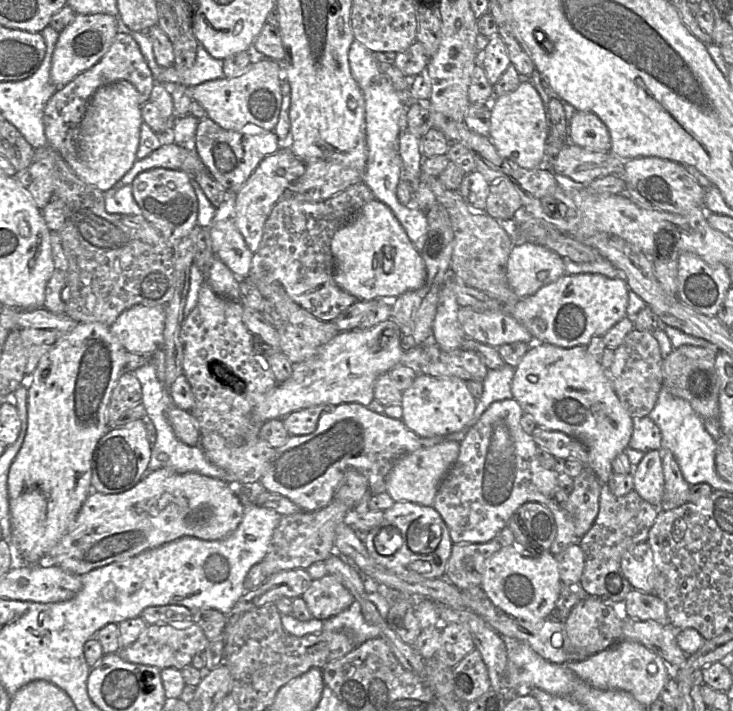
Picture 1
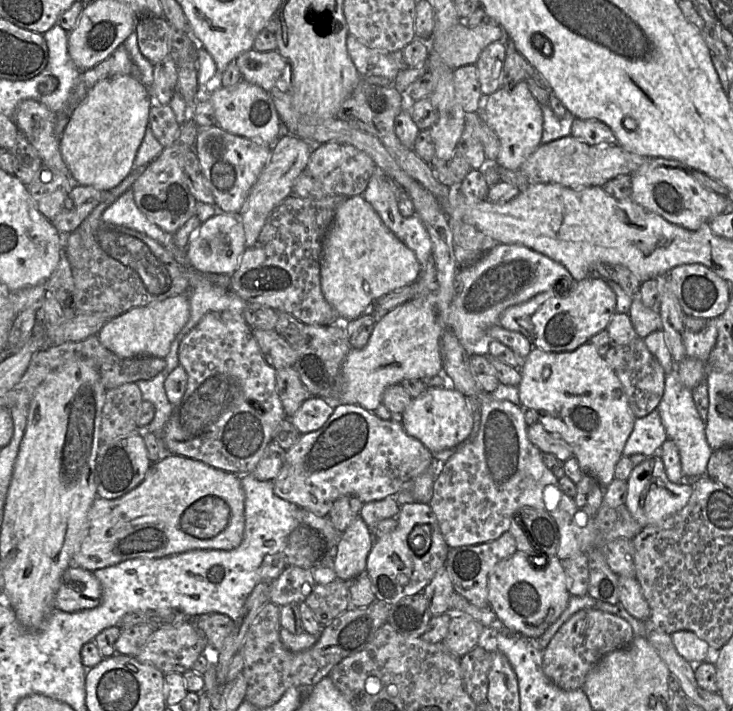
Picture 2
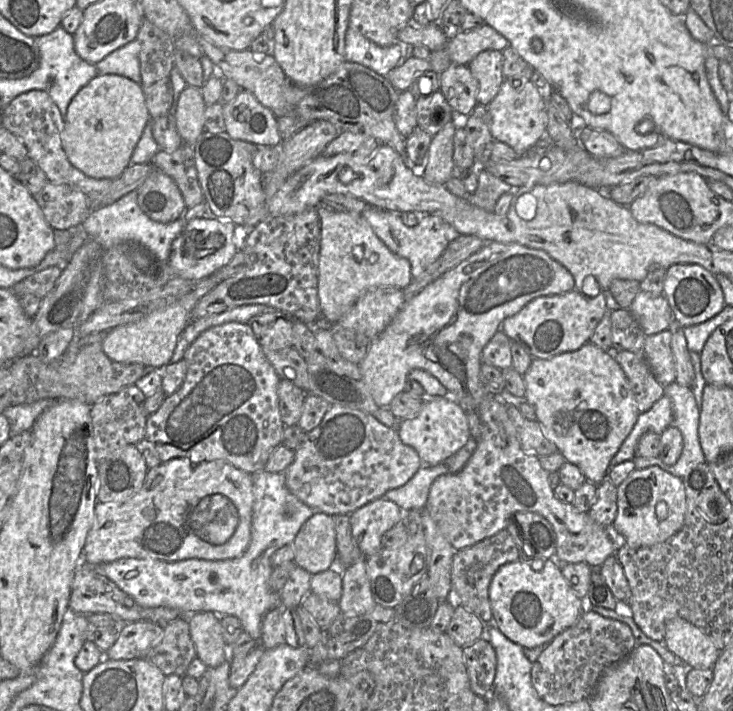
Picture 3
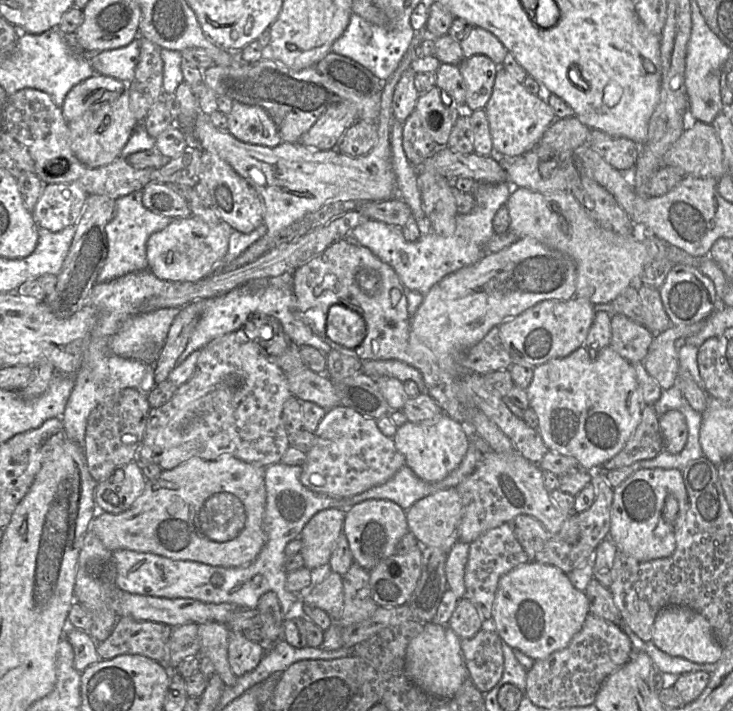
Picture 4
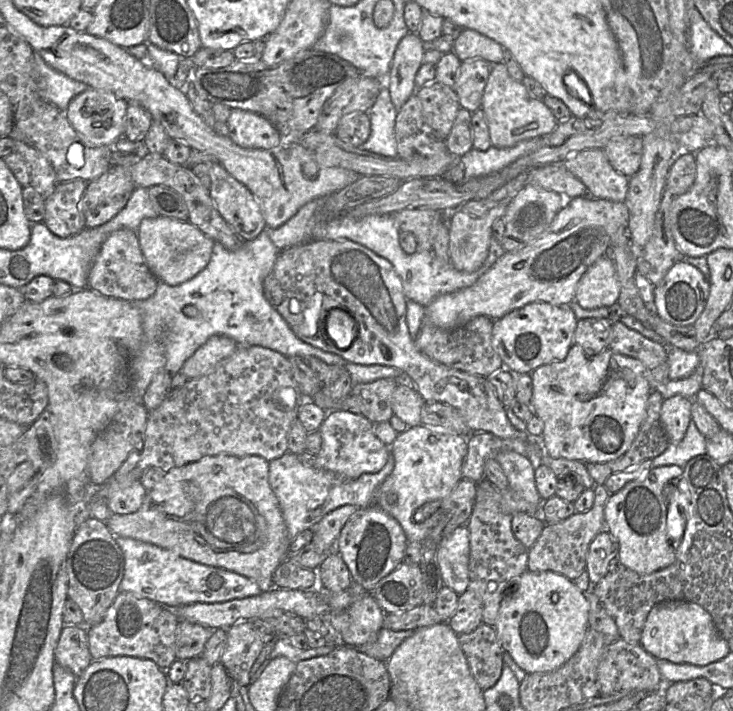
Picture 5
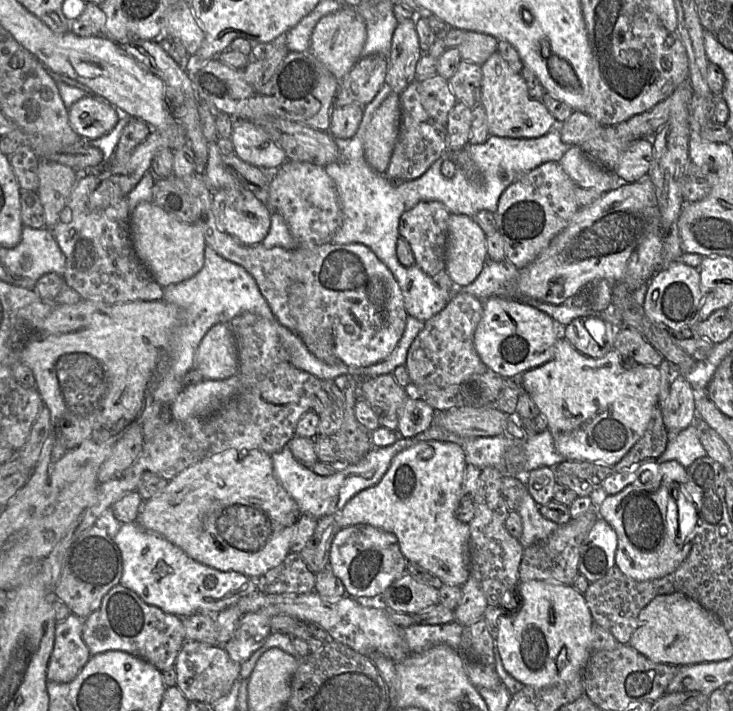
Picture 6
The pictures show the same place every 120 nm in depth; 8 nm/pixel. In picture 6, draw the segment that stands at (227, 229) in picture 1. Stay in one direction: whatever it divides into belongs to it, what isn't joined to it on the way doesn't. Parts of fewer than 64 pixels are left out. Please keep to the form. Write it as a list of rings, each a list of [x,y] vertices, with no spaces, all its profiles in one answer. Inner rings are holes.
[[[146,201],[131,212],[130,224],[136,255],[162,288],[190,279],[203,267],[206,243],[201,229],[194,223],[184,223],[153,201]]]

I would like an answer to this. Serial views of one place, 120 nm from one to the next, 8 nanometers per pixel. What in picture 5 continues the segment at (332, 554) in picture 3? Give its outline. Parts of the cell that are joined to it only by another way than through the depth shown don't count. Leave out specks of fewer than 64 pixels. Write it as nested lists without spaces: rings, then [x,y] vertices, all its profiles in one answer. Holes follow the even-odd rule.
[[[344,505],[325,515],[313,528],[313,539],[317,550],[334,551],[337,539],[346,522],[358,507]]]

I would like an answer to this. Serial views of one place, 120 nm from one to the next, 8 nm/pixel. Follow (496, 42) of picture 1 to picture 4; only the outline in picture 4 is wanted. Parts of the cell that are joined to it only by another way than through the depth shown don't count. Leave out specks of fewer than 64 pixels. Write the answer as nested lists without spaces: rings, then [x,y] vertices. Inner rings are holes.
[[[474,55],[459,64],[466,86],[463,110],[483,110],[489,101],[499,66],[484,55]]]

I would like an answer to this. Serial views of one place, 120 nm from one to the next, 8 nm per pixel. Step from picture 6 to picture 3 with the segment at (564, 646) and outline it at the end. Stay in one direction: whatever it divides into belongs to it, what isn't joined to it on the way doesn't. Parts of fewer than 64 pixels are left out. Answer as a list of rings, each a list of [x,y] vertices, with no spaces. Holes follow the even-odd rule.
[[[555,558],[517,560],[501,566],[492,578],[489,599],[493,622],[512,642],[523,648],[546,645],[572,626],[588,610],[586,601],[575,594]]]

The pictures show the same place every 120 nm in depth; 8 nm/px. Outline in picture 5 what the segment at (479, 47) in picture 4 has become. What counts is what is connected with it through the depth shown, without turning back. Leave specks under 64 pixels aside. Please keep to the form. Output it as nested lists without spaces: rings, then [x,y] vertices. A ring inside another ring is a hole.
[[[464,28],[454,40],[453,52],[460,61],[483,59],[491,65],[503,62],[504,49],[491,38]]]

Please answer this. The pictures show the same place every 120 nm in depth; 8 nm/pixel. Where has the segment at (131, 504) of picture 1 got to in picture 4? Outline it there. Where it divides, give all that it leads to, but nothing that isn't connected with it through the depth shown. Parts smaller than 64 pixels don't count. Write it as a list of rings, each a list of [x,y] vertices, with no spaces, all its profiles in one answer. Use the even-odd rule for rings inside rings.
[[[222,456],[215,460],[193,457],[173,469],[162,470],[154,478],[146,480],[143,492],[127,510],[121,513],[98,511],[92,520],[90,530],[112,552],[129,549],[212,566],[245,566],[256,559],[266,541],[264,476],[265,467],[234,456]]]

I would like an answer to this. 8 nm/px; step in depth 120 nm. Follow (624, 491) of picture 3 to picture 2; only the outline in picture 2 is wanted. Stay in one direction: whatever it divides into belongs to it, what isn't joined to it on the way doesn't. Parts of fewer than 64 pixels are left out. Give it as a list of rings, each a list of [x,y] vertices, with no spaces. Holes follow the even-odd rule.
[[[657,455],[649,456],[642,463],[634,466],[627,479],[627,485],[624,505],[643,528],[658,524],[682,510],[693,492],[691,480],[683,480],[682,483],[675,484],[668,479],[663,461]]]

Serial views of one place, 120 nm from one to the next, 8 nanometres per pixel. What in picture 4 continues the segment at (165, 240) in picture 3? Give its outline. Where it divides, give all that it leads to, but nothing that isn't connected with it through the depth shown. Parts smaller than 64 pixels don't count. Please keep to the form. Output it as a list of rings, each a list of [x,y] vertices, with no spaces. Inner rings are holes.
[[[136,190],[115,199],[113,218],[106,224],[107,256],[97,283],[111,281],[127,273],[148,269],[146,242],[151,234],[164,229],[172,218],[155,214],[142,203],[142,191]]]

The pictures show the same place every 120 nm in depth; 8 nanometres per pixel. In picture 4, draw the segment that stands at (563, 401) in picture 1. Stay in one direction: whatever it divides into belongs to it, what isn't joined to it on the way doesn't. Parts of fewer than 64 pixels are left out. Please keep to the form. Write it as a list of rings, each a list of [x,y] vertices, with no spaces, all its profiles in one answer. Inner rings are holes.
[[[584,345],[577,348],[571,354],[565,357],[552,358],[542,364],[534,366],[533,378],[526,389],[528,394],[529,406],[535,411],[538,417],[538,431],[550,451],[560,453],[564,456],[574,457],[582,469],[586,471],[597,471],[603,464],[616,456],[629,440],[636,427],[640,423],[644,404],[641,396],[641,388],[638,383],[635,369],[631,362],[622,357],[611,346],[605,346],[595,351],[590,351]]]

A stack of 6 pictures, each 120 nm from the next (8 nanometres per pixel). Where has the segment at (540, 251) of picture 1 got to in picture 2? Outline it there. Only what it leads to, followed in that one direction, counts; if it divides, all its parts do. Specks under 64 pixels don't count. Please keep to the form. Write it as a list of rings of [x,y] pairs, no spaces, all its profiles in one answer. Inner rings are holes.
[[[497,244],[473,264],[458,269],[447,313],[447,327],[454,332],[468,355],[486,355],[487,330],[500,324],[500,316],[506,308],[547,290],[567,292],[575,282],[564,265],[542,253],[520,244]]]

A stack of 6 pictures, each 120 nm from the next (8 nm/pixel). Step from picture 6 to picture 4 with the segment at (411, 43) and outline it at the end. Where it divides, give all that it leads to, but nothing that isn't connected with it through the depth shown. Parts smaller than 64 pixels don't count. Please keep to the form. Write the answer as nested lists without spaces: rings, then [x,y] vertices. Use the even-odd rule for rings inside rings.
[[[411,67],[407,68],[393,92],[392,113],[394,119],[400,123],[404,123],[416,107],[419,94],[414,85],[415,74]]]

